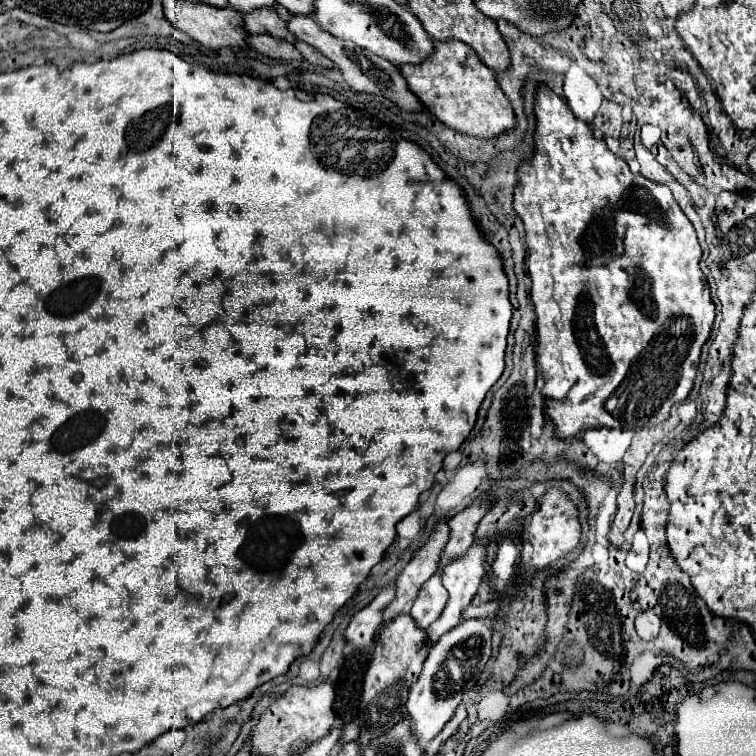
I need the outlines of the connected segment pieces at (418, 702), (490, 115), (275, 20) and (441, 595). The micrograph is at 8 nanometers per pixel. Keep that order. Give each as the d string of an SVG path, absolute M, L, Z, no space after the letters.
M467 619L447 631L431 649L417 683L411 685L407 699L407 715L419 743L431 741L443 725L453 717L461 699L477 687L479 675L493 655L493 627L483 619Z
M435 41L435 51L423 65L403 65L401 73L421 103L453 131L477 139L489 139L517 127L511 101L501 91L495 71L491 71L473 49L461 41Z
M261 9L249 15L243 15L245 19L245 29L253 35L271 35L277 39L285 39L289 43L295 43L297 39L289 33L285 21L271 9Z
M435 573L421 587L411 609L411 617L417 625L429 627L441 615L441 609L445 609L445 601L449 601L449 593L445 593L445 587L441 585L441 573Z

